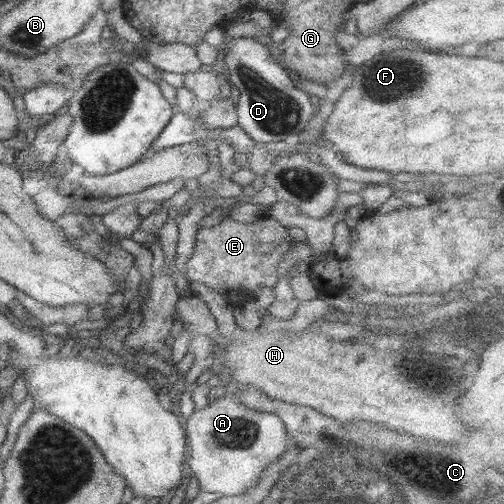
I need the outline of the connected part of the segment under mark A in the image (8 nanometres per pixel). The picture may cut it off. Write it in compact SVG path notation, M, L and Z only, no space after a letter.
M230 395L204 408L195 409L186 419L185 434L187 434L187 445L192 450L188 466L196 476L200 490L215 492L222 497L246 493L250 487L256 485L260 473L287 451L288 434L278 415L246 408L240 402L232 400Z

